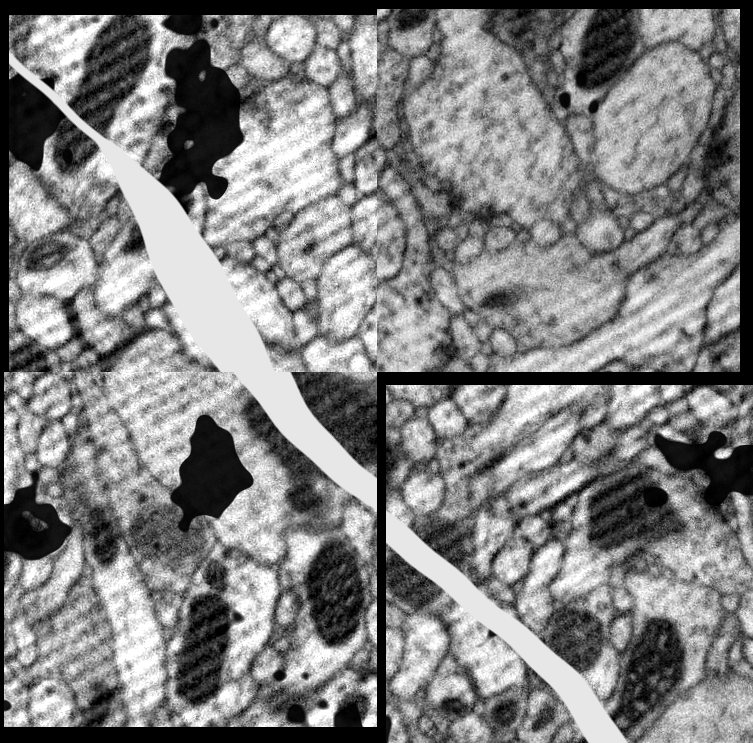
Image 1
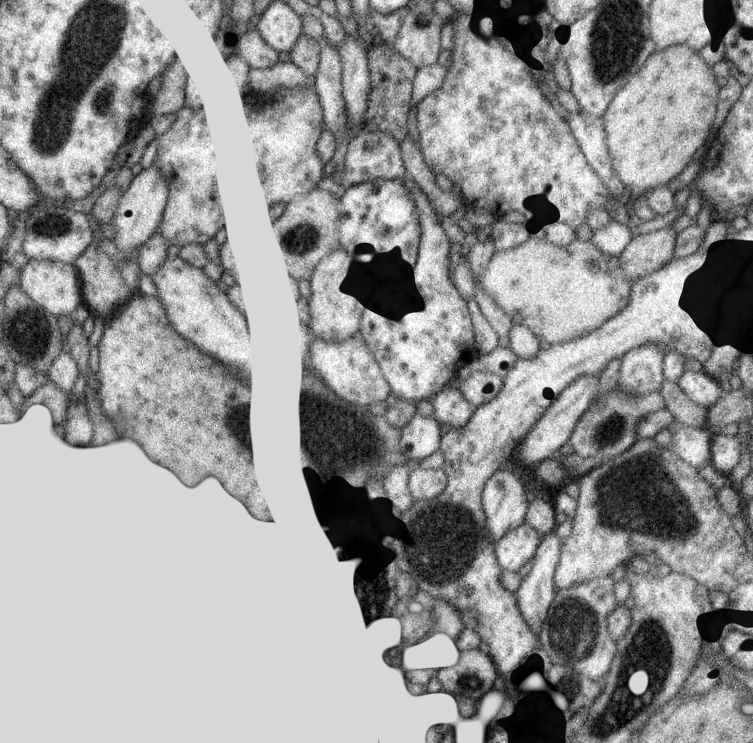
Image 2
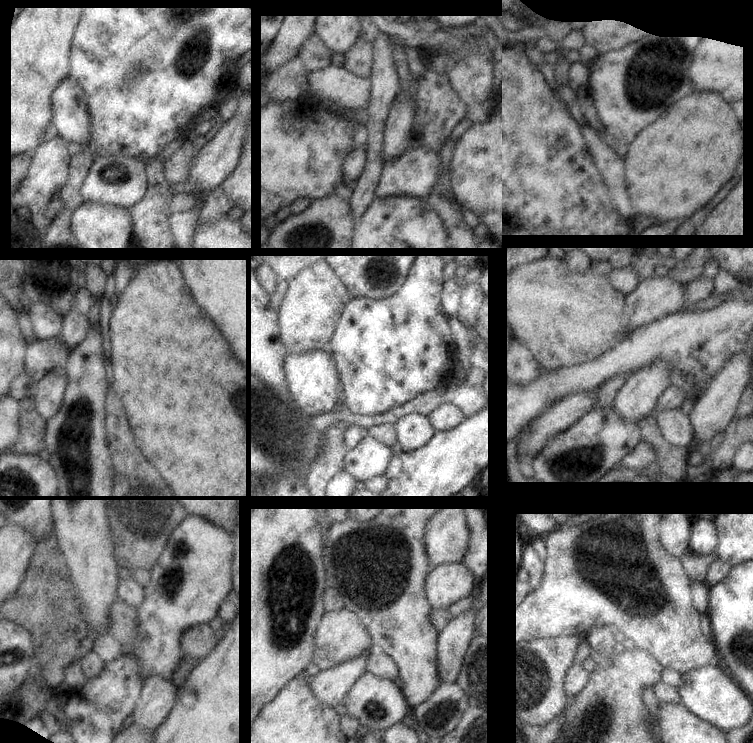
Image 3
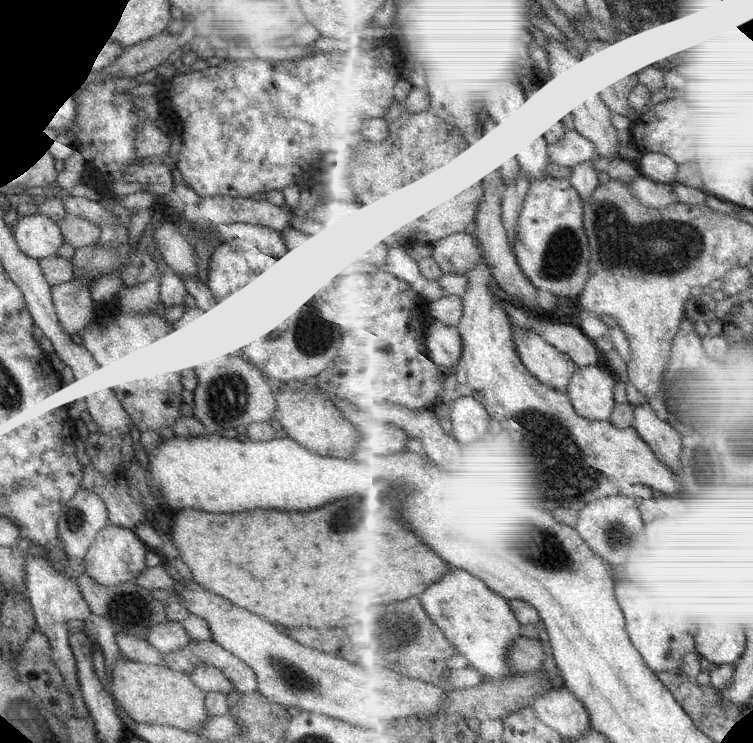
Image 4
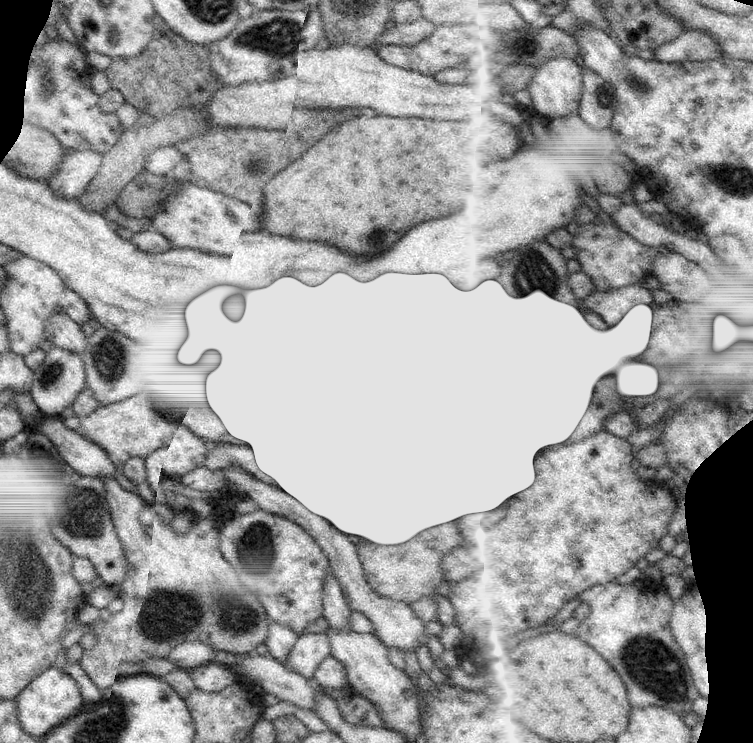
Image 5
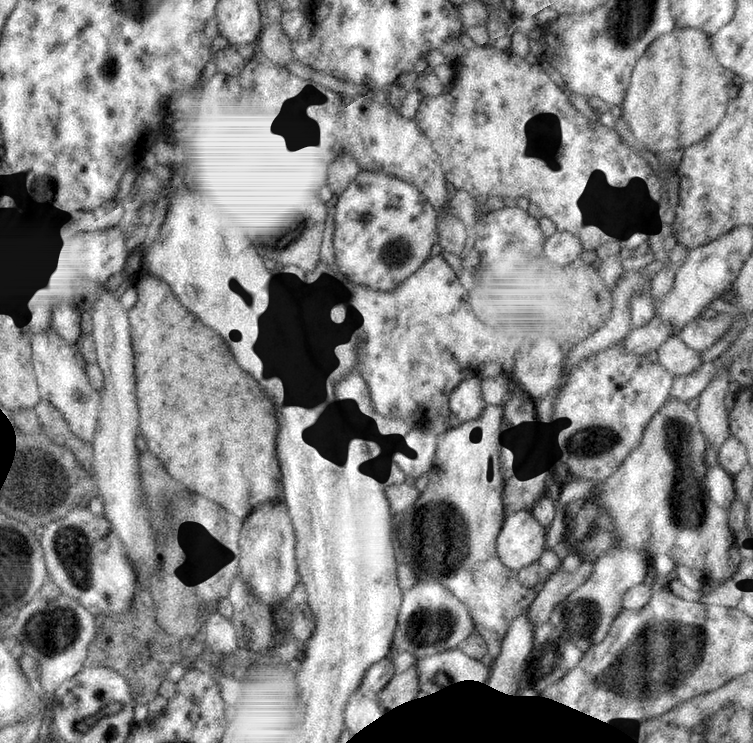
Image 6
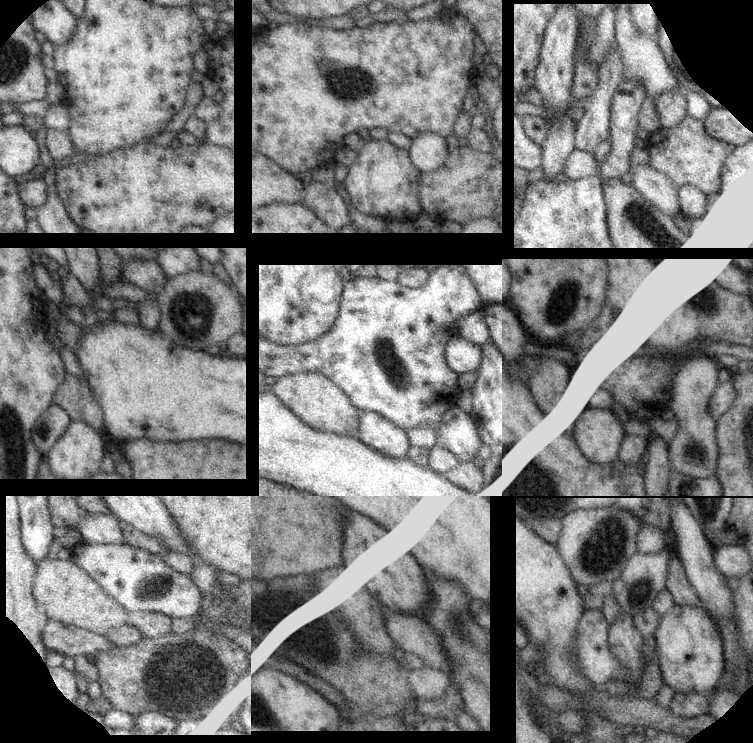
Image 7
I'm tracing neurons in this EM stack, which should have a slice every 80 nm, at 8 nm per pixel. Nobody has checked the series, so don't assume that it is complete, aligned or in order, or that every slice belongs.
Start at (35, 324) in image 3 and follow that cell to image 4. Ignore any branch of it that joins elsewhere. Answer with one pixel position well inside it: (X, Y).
(168, 638)

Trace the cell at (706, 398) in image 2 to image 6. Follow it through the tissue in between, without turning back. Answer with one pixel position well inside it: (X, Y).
(673, 355)

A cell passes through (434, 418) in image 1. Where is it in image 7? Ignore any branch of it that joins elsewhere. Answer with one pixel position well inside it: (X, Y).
(462, 357)

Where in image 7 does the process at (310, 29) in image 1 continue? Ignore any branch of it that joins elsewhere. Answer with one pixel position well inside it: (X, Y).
(13, 149)

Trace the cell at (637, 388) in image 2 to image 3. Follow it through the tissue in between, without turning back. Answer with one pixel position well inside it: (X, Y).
(639, 396)

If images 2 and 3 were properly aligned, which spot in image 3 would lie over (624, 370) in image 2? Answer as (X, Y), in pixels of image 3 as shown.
(611, 403)

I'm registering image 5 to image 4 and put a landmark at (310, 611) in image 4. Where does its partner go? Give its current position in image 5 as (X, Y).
(359, 140)

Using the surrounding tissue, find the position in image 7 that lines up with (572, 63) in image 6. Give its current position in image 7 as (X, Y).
(308, 0)

